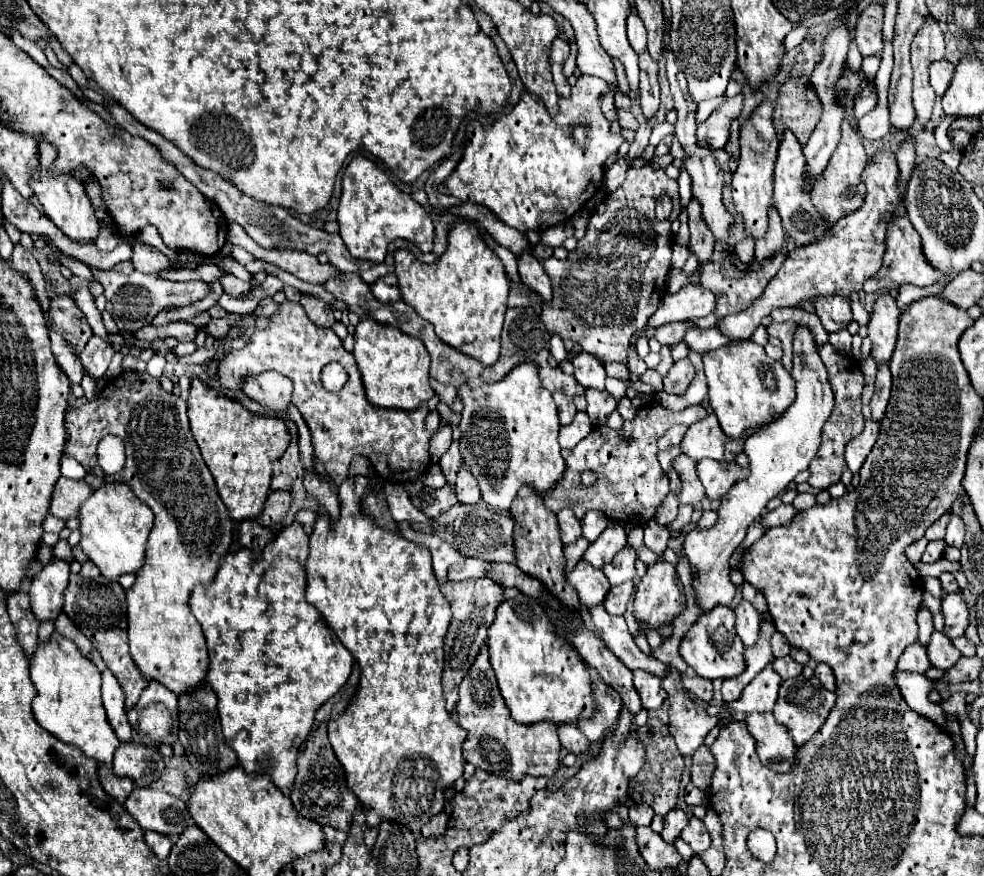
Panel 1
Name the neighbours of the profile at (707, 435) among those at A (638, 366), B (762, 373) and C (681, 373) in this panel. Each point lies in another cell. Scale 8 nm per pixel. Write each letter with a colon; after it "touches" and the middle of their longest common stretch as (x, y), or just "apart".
A: apart
B: touches (724, 431)
C: apart

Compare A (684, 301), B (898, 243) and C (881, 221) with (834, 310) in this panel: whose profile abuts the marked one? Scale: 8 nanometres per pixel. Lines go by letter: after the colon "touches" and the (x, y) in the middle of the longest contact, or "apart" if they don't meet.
A: apart
B: apart
C: touches (831, 296)

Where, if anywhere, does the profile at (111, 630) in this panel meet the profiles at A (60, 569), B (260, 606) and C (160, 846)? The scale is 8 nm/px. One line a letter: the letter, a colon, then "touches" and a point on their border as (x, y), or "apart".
A: touches (64, 591)
B: apart
C: apart

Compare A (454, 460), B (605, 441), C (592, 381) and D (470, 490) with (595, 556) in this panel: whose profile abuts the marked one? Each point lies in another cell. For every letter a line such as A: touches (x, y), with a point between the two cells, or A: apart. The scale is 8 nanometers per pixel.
A: apart
B: touches (618, 522)
C: apart
D: apart

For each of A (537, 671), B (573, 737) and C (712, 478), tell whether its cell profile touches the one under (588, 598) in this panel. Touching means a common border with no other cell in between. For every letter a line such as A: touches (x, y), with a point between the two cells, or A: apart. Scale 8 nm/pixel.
A: apart
B: apart
C: apart

